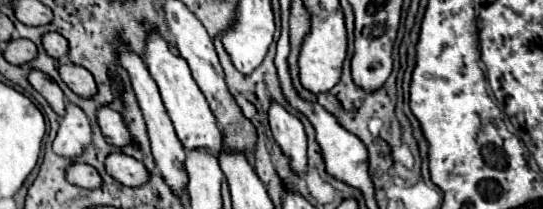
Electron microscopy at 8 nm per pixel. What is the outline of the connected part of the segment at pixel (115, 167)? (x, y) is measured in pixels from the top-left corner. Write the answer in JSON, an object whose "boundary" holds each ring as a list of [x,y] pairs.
{"boundary":[[[113,153],[111,157],[107,157],[107,173],[125,187],[141,187],[149,181],[147,167],[141,161],[123,153]]]}

